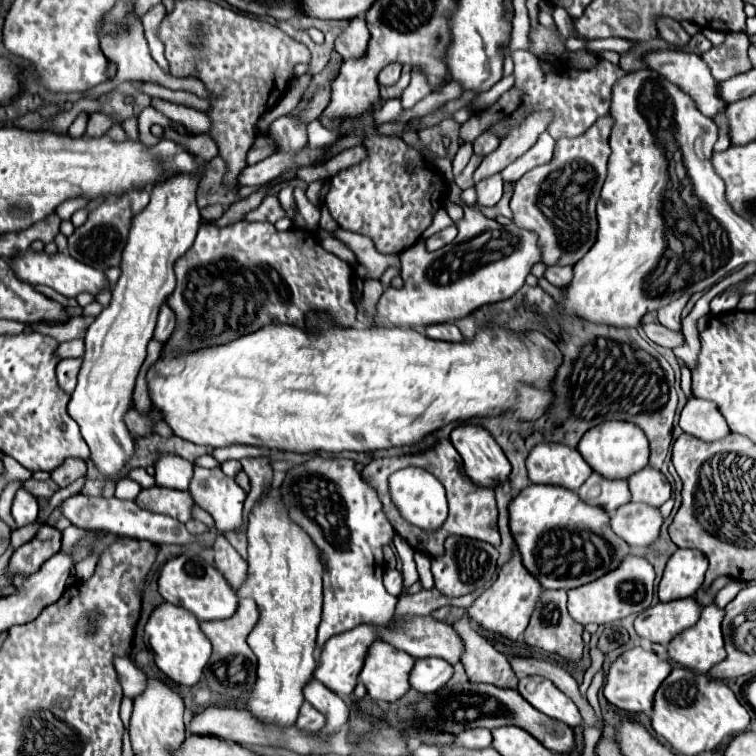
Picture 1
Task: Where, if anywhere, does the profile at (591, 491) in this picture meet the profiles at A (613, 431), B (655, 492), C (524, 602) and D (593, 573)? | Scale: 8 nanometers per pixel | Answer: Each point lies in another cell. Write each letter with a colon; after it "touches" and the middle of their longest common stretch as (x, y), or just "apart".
A: touches (609, 478)
B: touches (628, 490)
C: apart
D: touches (592, 504)

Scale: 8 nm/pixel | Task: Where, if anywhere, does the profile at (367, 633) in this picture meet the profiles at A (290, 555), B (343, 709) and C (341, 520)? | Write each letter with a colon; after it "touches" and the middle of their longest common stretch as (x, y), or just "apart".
A: touches (317, 663)
B: touches (329, 688)
C: touches (348, 630)

